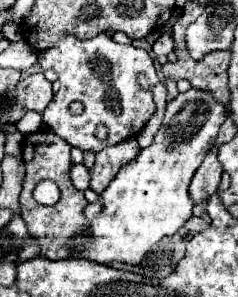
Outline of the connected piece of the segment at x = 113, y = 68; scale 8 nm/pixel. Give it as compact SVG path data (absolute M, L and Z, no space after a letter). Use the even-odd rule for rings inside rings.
M102 32L92 40L80 40L76 36L64 36L56 46L38 54L38 64L42 70L54 70L60 80L60 90L54 100L44 110L42 118L50 130L66 140L70 146L80 148L82 152L100 152L106 144L94 136L94 130L100 122L110 126L110 144L124 142L134 138L156 112L156 104L150 90L138 88L138 74L146 74L152 84L158 84L154 62L144 48L132 44L118 44L110 34ZM72 102L82 102L84 110L80 116L70 112Z

